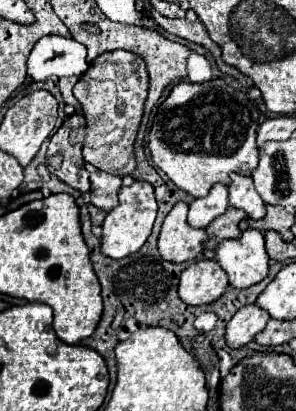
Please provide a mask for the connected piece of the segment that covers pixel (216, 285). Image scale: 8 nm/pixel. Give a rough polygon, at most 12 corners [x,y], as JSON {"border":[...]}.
{"border":[[216,260],[190,264],[178,294],[190,306],[218,300],[228,276]]}

